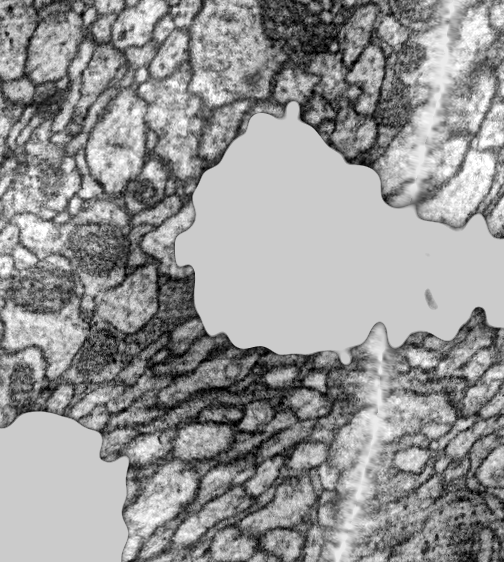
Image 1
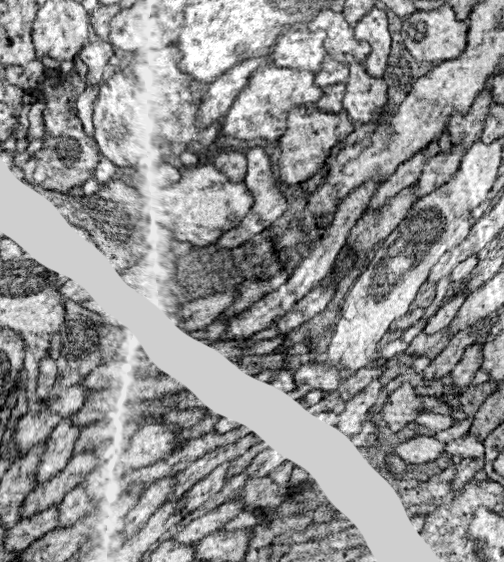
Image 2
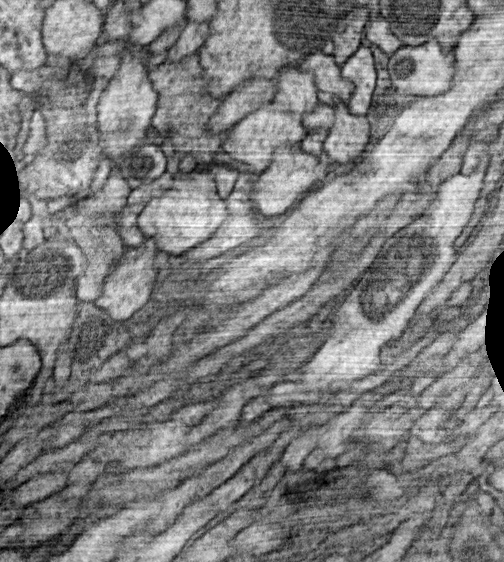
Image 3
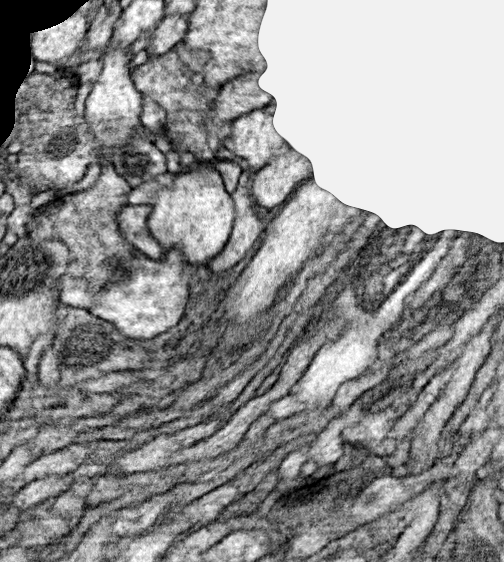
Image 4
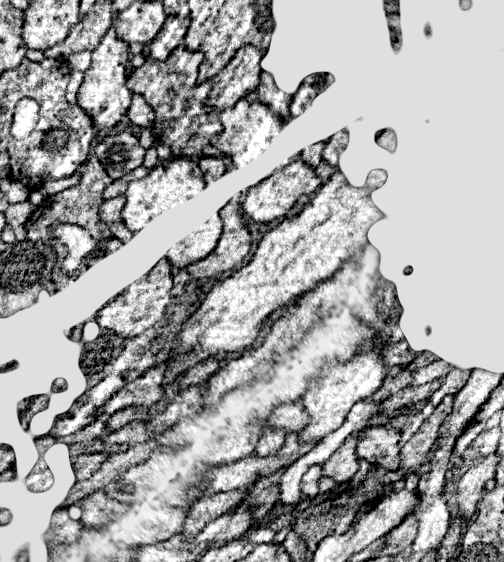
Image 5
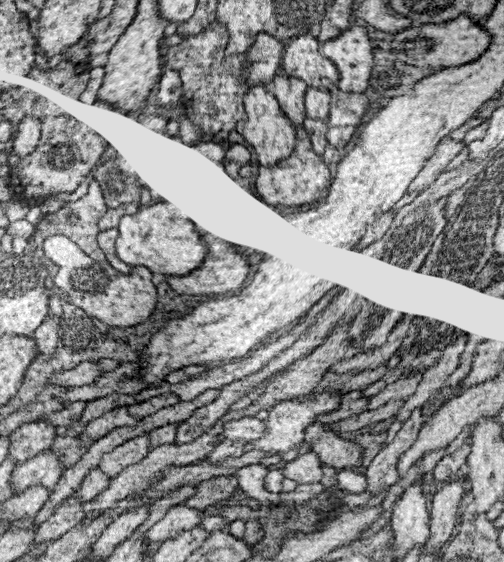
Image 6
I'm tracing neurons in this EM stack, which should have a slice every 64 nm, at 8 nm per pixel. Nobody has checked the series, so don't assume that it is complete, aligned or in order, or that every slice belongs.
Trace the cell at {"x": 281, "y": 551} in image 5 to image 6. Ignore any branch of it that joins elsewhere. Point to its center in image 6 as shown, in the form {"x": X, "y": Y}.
{"x": 222, "y": 551}

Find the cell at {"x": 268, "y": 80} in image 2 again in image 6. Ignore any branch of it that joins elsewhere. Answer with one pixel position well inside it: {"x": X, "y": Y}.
{"x": 268, "y": 131}

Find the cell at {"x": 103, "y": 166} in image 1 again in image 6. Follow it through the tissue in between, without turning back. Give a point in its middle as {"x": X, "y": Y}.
{"x": 133, "y": 77}

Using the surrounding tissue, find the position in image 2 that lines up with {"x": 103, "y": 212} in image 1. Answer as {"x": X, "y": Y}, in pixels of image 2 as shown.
{"x": 115, "y": 192}

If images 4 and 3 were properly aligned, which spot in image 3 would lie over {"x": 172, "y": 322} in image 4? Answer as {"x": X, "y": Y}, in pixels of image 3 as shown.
{"x": 143, "y": 300}

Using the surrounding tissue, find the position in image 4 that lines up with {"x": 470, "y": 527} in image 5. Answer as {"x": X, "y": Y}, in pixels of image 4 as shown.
{"x": 461, "y": 518}

